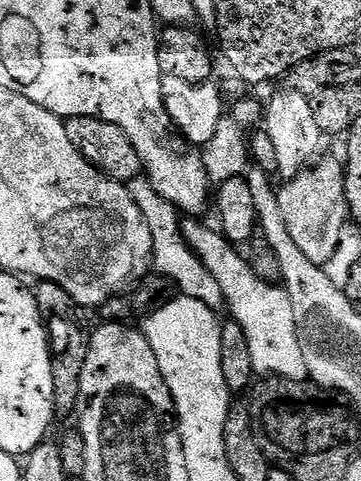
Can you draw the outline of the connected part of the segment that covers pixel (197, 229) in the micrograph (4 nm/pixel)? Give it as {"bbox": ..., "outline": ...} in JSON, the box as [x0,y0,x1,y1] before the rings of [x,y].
{"bbox":[180,217,308,379],"outline":[[[198,217],[183,218],[180,233],[184,241],[193,249],[200,261],[220,281],[220,289],[224,292],[228,315],[238,323],[248,336],[248,349],[252,352],[252,365],[255,372],[262,377],[280,379],[306,379],[308,365],[304,365],[304,349],[300,349],[300,341],[296,333],[296,317],[294,306],[288,297],[286,288],[278,283],[269,283],[250,268],[249,258],[241,255],[239,248],[231,243],[221,230],[209,227]]]}

